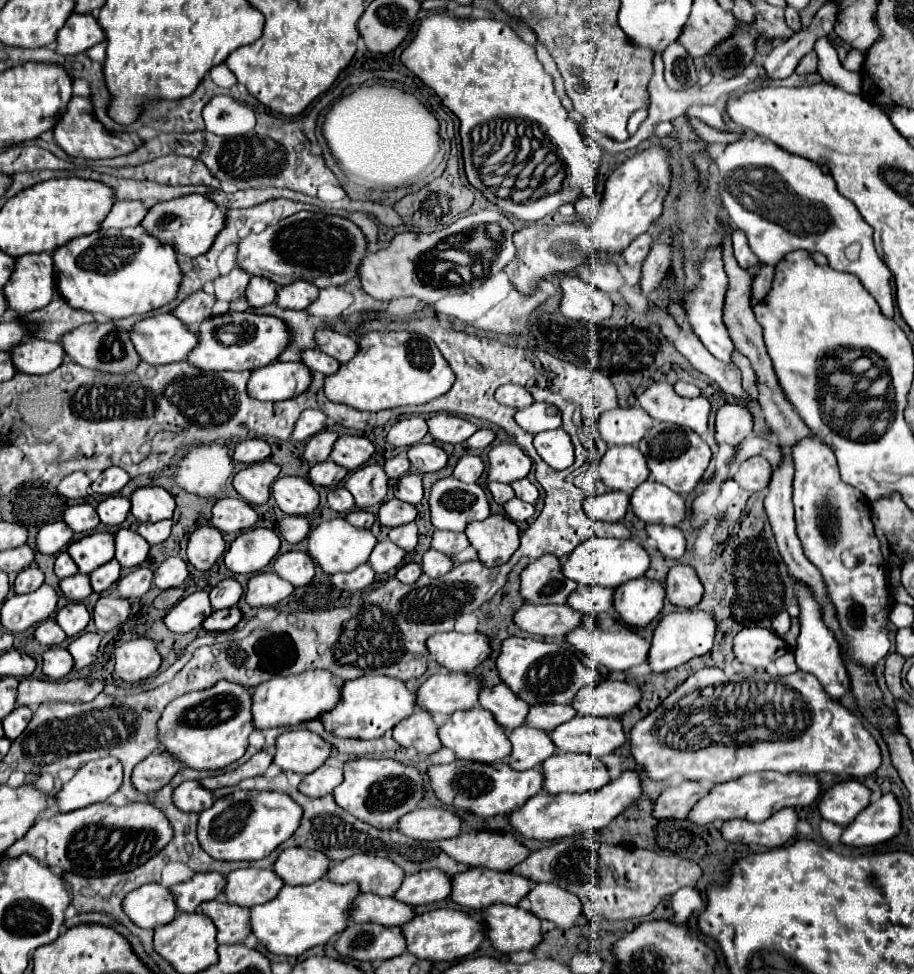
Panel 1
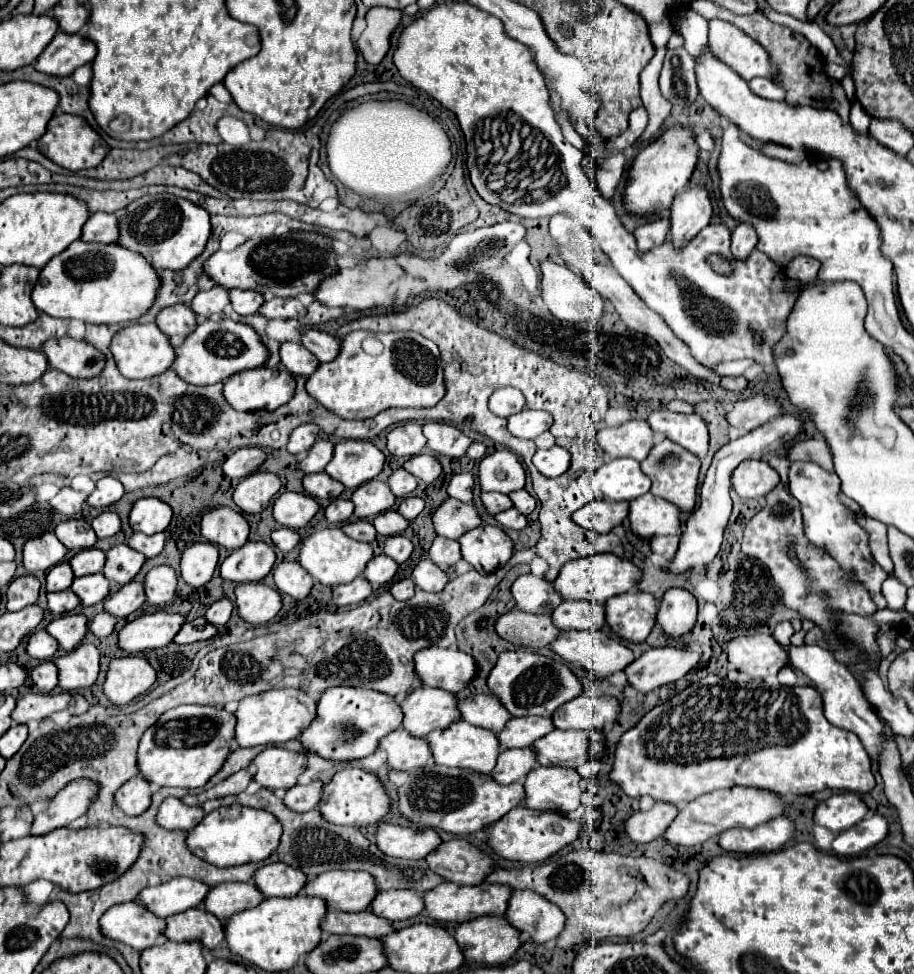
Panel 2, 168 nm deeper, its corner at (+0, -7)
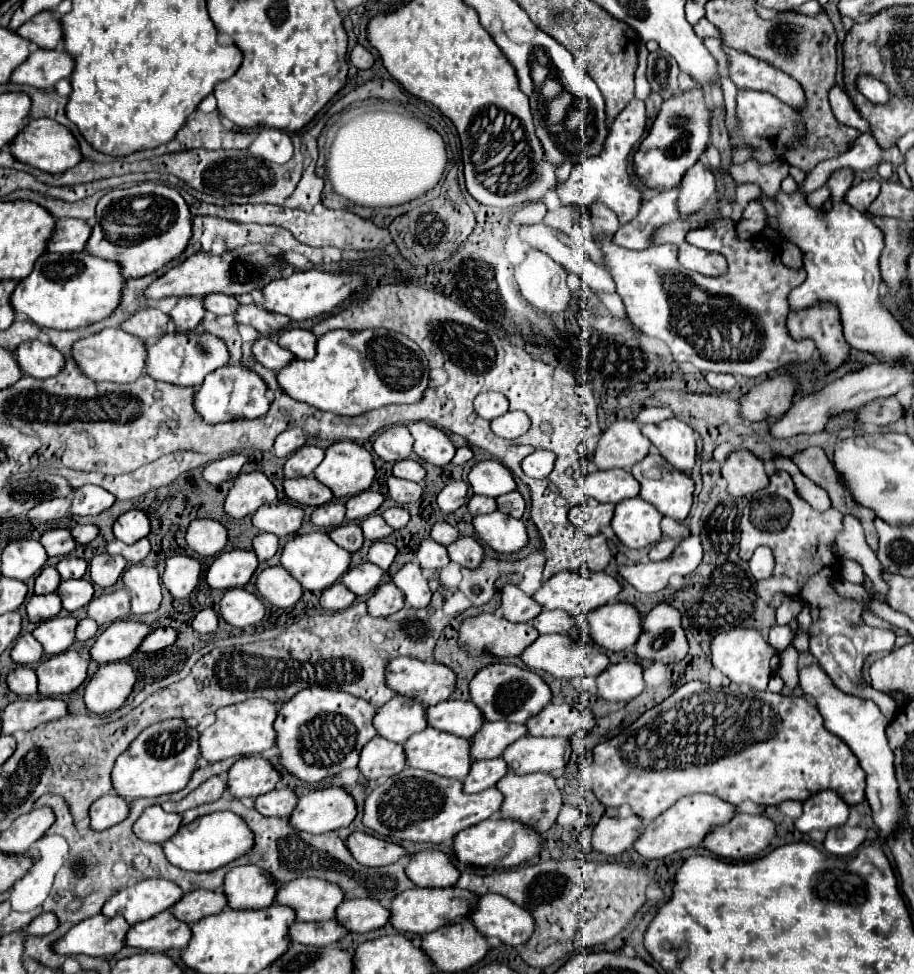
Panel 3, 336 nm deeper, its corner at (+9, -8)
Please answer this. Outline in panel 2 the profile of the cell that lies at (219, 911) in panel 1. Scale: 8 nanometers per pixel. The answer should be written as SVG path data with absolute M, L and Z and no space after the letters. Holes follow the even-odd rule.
M191 908L165 918L163 934L173 942L201 942L205 948L213 950L223 942L223 924L213 914Z

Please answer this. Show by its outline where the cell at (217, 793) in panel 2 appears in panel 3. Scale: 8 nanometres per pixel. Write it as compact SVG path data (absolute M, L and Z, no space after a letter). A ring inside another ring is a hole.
M220 775L210 777L210 779L204 781L198 789L194 789L188 797L184 797L182 801L178 801L176 807L174 807L174 813L184 813L186 809L198 807L198 805L202 805L202 803L212 803L212 801L220 799L224 791L226 791L226 779L220 777Z

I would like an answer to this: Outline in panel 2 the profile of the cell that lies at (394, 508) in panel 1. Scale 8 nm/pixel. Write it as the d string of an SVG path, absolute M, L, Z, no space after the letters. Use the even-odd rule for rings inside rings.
M387 510L373 520L373 526L381 536L395 536L401 534L409 526L409 522L397 510Z

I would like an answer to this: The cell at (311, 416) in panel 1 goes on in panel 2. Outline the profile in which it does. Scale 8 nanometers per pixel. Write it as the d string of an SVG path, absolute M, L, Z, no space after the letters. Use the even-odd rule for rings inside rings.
M303 424L303 426L295 428L287 442L287 452L289 454L307 452L313 446L313 442L317 440L317 436L319 436L319 426L315 426L315 424Z

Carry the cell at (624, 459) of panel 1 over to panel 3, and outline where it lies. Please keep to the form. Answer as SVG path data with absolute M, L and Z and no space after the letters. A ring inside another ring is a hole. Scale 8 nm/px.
M624 469L594 471L586 475L586 495L594 497L598 503L620 503L624 499L636 497L640 483Z

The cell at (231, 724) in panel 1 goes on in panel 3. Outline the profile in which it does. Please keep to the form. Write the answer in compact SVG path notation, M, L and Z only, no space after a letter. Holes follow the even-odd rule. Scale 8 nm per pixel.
M166 719L146 727L118 757L112 771L112 785L120 797L134 801L182 791L198 769L200 731L188 727L186 719Z

